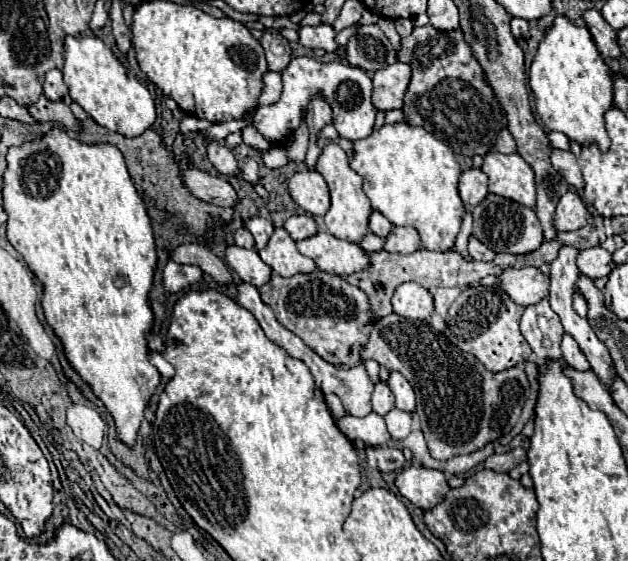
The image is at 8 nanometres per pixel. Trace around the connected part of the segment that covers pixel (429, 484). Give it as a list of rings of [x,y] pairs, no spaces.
[[[423,466],[403,468],[397,474],[397,488],[413,506],[421,510],[429,510],[439,504],[451,490],[441,470],[431,470]]]

